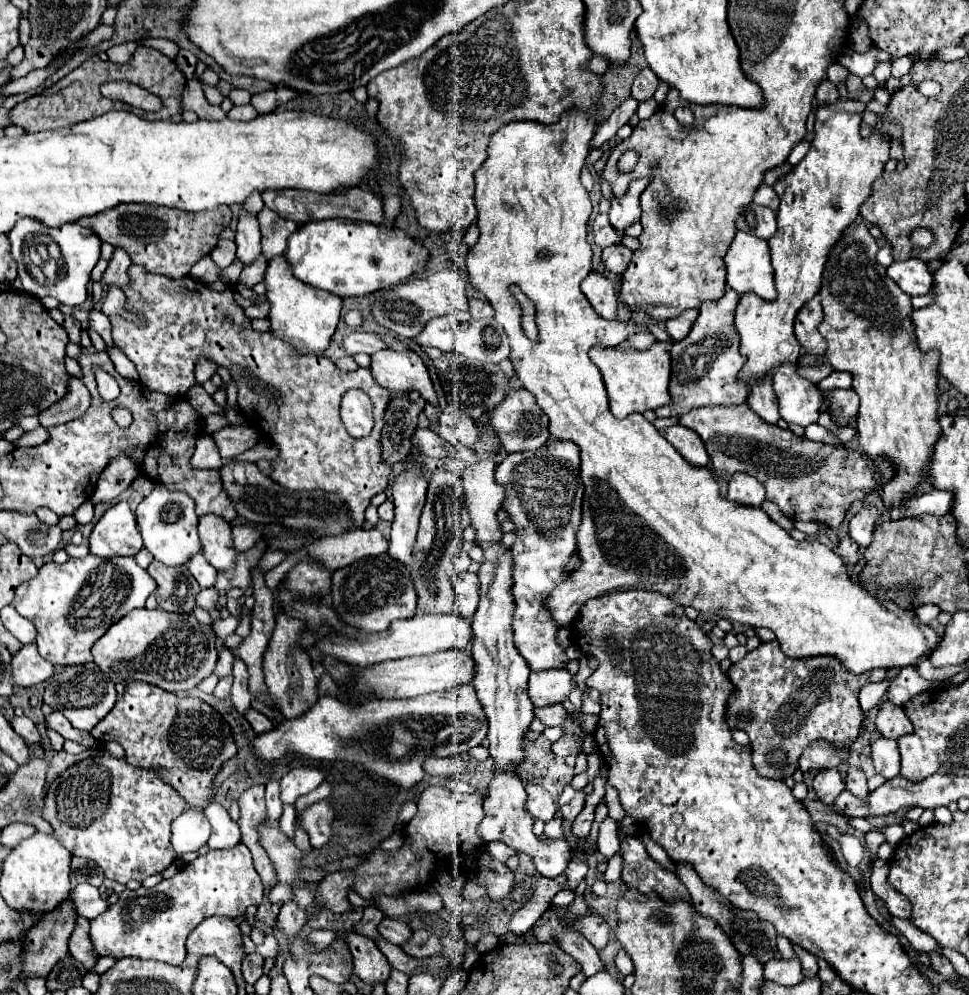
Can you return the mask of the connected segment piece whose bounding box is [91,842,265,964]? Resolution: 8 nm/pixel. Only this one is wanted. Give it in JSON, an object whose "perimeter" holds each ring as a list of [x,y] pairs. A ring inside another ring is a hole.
{"perimeter":[[[237,844],[233,850],[209,850],[205,856],[199,856],[197,860],[189,862],[185,868],[181,868],[173,878],[161,880],[153,890],[141,886],[139,890],[123,890],[119,894],[119,902],[109,906],[107,912],[91,920],[91,940],[95,954],[99,956],[133,956],[133,958],[151,958],[161,960],[167,964],[181,964],[185,958],[185,940],[191,934],[191,930],[205,920],[207,916],[227,916],[227,918],[239,918],[245,914],[245,908],[251,904],[261,904],[265,892],[259,874],[253,868],[251,852],[245,844]]]}

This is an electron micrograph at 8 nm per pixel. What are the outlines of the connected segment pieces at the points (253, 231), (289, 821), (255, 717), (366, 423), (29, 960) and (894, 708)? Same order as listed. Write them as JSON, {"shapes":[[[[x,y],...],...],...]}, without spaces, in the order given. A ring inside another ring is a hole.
{"shapes":[[[[239,206],[239,224],[235,232],[235,244],[237,244],[237,258],[247,266],[261,254],[261,230],[257,216],[247,214],[245,206]]],[[[285,804],[281,820],[279,820],[279,826],[287,836],[293,836],[293,824],[295,824],[295,806],[293,804]]],[[[249,708],[249,710],[245,712],[245,718],[247,718],[247,722],[251,724],[251,728],[253,728],[257,734],[263,734],[263,732],[267,732],[267,730],[273,728],[273,722],[271,722],[267,716],[263,716],[261,712],[253,710],[253,708]]],[[[349,390],[341,400],[341,420],[353,438],[365,438],[373,430],[373,402],[363,390]]],[[[65,900],[59,908],[47,912],[33,930],[29,930],[23,942],[21,974],[47,976],[53,964],[67,956],[67,940],[73,932],[75,916],[75,908]]],[[[885,700],[879,706],[875,726],[877,726],[877,732],[883,738],[891,738],[891,740],[897,740],[899,736],[905,736],[905,734],[913,732],[913,724],[907,718],[905,710],[901,706],[893,704],[891,700]]]]}

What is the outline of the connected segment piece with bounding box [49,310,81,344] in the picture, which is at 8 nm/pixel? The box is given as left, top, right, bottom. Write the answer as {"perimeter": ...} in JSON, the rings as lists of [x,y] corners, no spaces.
{"perimeter":[[[51,310],[49,314],[53,316],[53,320],[55,320],[57,324],[61,324],[61,326],[67,330],[67,334],[69,334],[69,340],[71,340],[71,342],[75,342],[75,344],[79,344],[81,324],[79,324],[79,322],[77,322],[73,316],[65,316],[65,314],[61,314],[59,310]]]}

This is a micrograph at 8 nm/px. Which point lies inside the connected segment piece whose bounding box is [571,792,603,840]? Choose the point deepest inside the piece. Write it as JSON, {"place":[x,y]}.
{"place":[582,826]}

